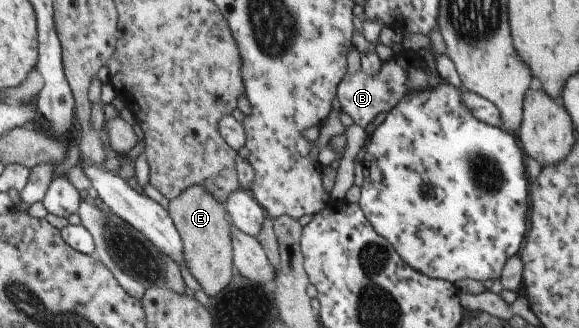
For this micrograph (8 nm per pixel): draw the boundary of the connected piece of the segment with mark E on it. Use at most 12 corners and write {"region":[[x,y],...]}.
{"region":[[191,184],[166,211],[208,297],[233,274],[224,204]]}

